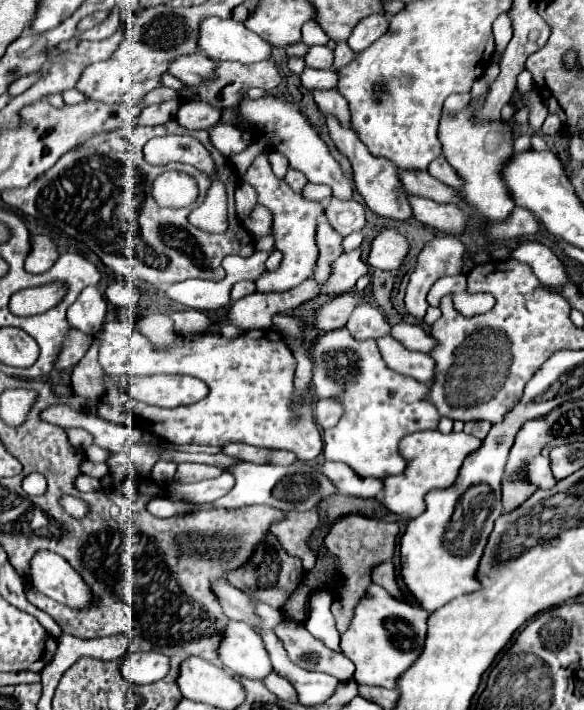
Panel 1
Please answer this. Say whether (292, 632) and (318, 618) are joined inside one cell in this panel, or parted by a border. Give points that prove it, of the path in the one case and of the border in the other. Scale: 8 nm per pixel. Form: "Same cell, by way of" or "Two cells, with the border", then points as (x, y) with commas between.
Two cells, with the border (304, 623), (305, 628), (307, 628), (307, 630), (312, 635), (315, 635), (319, 640), (322, 640), (328, 647), (331, 647), (333, 650), (342, 652)

